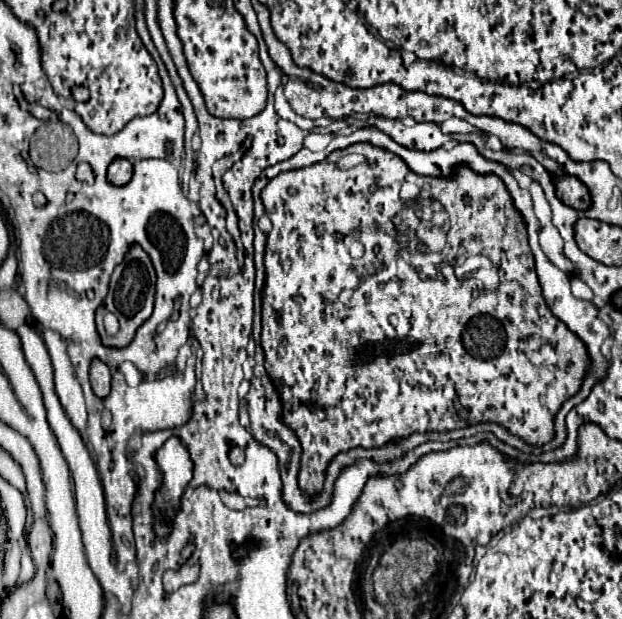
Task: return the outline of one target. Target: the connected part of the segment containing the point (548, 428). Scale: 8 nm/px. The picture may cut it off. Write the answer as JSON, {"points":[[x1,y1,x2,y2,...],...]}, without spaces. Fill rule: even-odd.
{"points":[[355,143,347,149,333,151,327,159,323,159,321,163,315,163,311,167,279,173,275,179,271,179,265,185,265,189,261,193,261,201,265,205,267,217,273,223,273,229,269,231,267,245,265,245,265,285,261,291,261,301,263,301,263,305,261,305,263,307,261,347,265,353,265,371,271,379,271,383,275,387,283,385,281,419,287,427,291,427,295,431,295,435,303,447,301,469,299,469,299,487,301,487,303,495,313,497,323,491,327,465,333,461,333,457,337,453,343,453,343,451,349,451,355,447,363,447,363,449,383,447,389,441,395,441,401,437,405,439,413,433,429,433,429,431,445,433,445,431,463,427,463,419,459,417,459,405,467,407,469,423,473,423,473,421,475,423,499,423,511,435,521,437,531,447,541,447,555,437,555,415,561,409,561,405,579,391,579,381,583,381,583,373,587,371,587,351,583,349,581,339,577,339,567,329,567,325,563,325,563,321,559,321,551,313,551,309,543,301,541,285,539,285,539,279,535,273,535,261,533,261,531,249,527,245,527,231,525,231,523,217,519,217,519,211,515,209,511,195,507,193,507,187,503,185,503,181,499,181,499,177,495,173,481,175,467,165,457,165,449,177,423,177,423,175,411,173,411,169,407,169,407,163,401,157,393,155,391,151,385,151,375,145,367,145,367,143],[347,153,361,153,367,157,367,163,357,165,353,169,339,169,337,161],[405,181,411,181,421,189,417,199,403,201,399,197,399,189],[396,239,399,243,403,243,404,251,401,251],[479,253,489,255,491,263,497,265,499,287,495,291,487,291,481,285,481,281,477,281,473,277,465,277,465,281,463,281,463,279,457,279,457,275,455,275,455,267,463,265,469,255,479,255],[345,289,351,291,351,299,347,303,341,303,339,295],[483,333,487,333,489,339,483,339]]}

